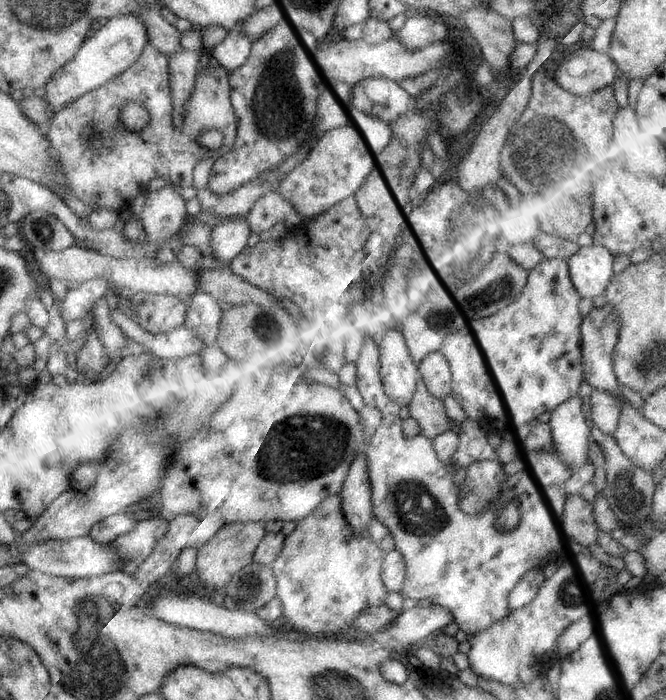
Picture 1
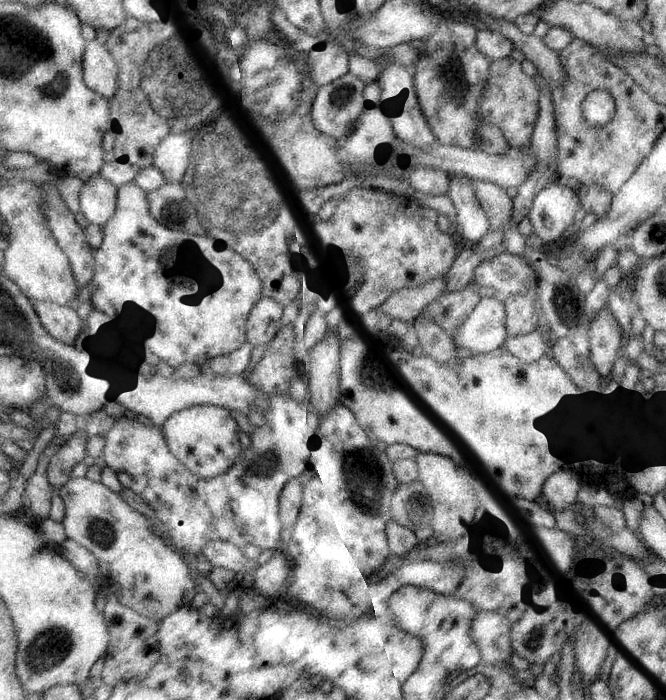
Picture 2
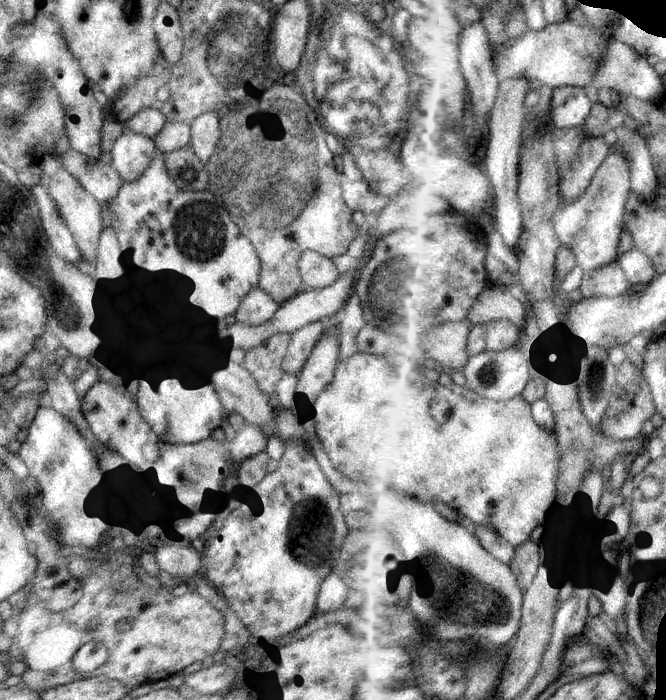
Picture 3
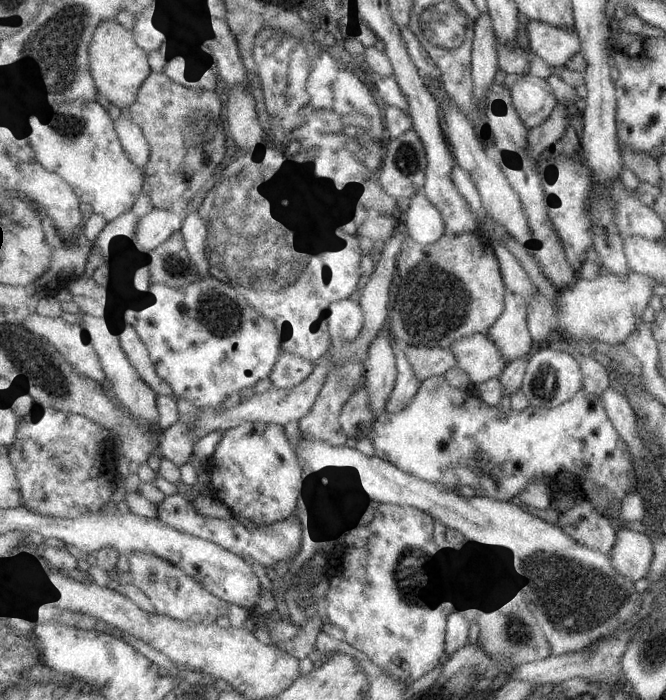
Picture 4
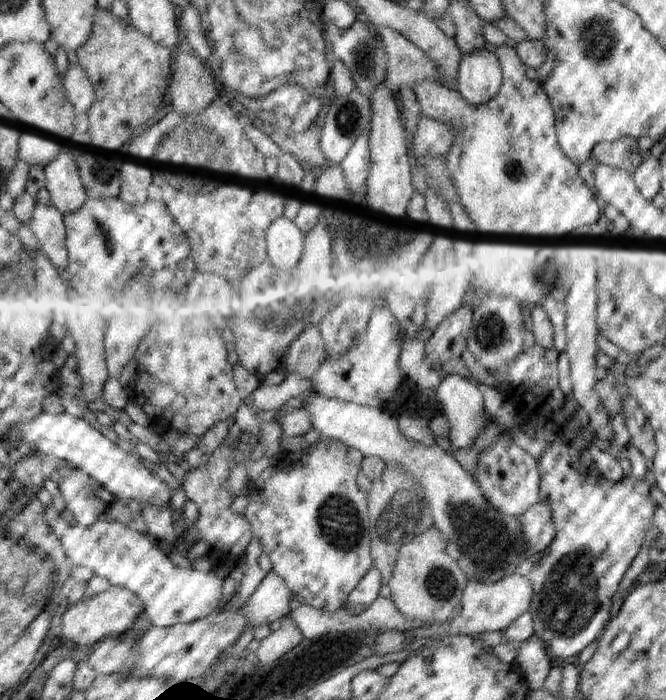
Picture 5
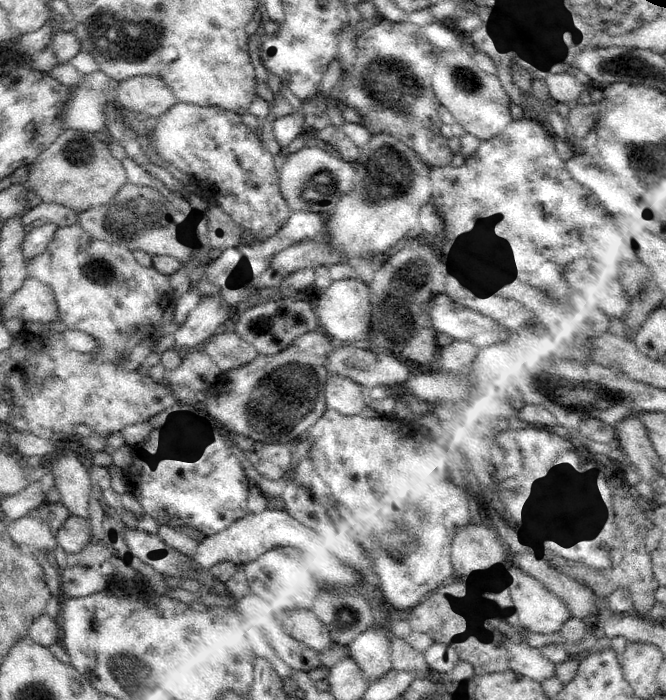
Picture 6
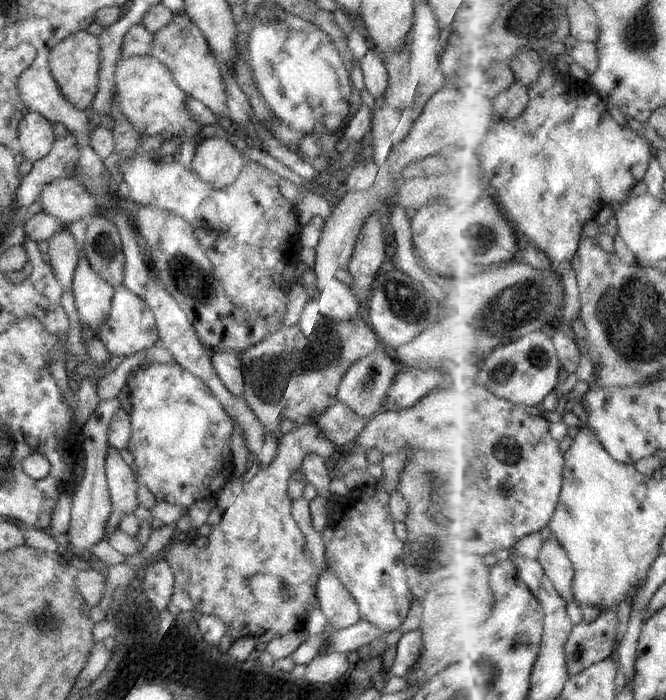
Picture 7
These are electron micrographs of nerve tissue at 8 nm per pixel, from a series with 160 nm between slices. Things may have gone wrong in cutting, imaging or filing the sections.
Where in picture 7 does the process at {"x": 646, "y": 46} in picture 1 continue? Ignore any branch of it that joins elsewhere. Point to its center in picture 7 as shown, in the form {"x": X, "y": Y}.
{"x": 76, "y": 61}

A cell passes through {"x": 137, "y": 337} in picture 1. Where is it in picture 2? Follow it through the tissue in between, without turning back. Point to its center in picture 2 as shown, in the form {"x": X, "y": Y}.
{"x": 527, "y": 348}

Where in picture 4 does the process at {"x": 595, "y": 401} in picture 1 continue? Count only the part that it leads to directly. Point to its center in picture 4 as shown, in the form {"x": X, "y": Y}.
{"x": 74, "y": 341}

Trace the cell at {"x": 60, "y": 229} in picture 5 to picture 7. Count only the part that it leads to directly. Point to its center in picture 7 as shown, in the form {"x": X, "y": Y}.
{"x": 63, "y": 250}

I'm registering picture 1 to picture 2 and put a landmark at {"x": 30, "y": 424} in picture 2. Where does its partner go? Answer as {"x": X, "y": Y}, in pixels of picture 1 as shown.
{"x": 624, "y": 506}

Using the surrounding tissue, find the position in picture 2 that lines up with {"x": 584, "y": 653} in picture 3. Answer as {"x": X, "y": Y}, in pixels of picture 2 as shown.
{"x": 636, "y": 581}

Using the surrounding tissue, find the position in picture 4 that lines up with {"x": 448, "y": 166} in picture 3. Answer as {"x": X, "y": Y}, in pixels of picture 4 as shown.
{"x": 438, "y": 188}

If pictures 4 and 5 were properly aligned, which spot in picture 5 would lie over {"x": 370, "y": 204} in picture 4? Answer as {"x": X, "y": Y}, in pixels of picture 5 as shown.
{"x": 302, "y": 159}

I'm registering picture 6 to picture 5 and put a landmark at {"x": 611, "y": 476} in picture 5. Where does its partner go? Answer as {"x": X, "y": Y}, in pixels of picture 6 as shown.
{"x": 238, "y": 36}

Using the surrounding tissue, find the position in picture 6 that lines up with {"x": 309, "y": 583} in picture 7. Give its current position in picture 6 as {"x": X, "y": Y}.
{"x": 58, "y": 323}

